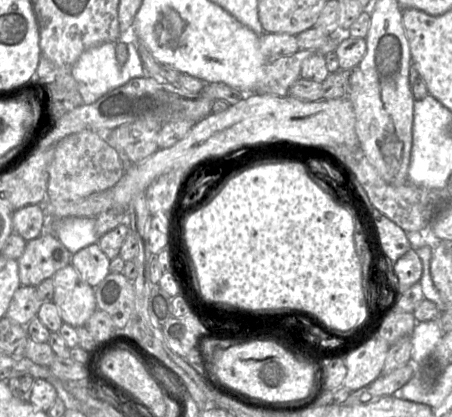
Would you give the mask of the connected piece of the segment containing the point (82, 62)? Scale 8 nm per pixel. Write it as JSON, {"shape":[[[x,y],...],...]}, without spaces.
{"shape":[[[132,26],[132,40],[129,42],[129,58],[121,65],[116,57],[116,43],[108,42],[86,50],[71,67],[71,74],[78,83],[78,92],[82,96],[85,105],[90,105],[105,94],[126,84],[134,78],[146,77],[147,72],[142,63],[136,46],[136,35]]]}

